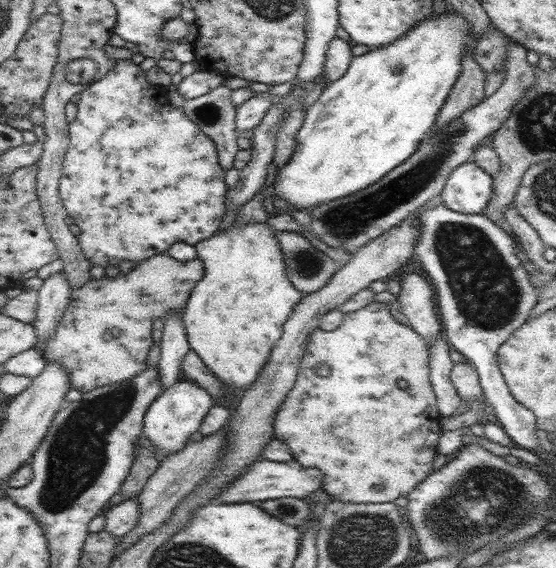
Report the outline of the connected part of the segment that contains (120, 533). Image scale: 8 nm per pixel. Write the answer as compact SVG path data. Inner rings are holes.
M138 498L125 499L105 512L104 532L115 537L125 537L134 530L139 519Z

